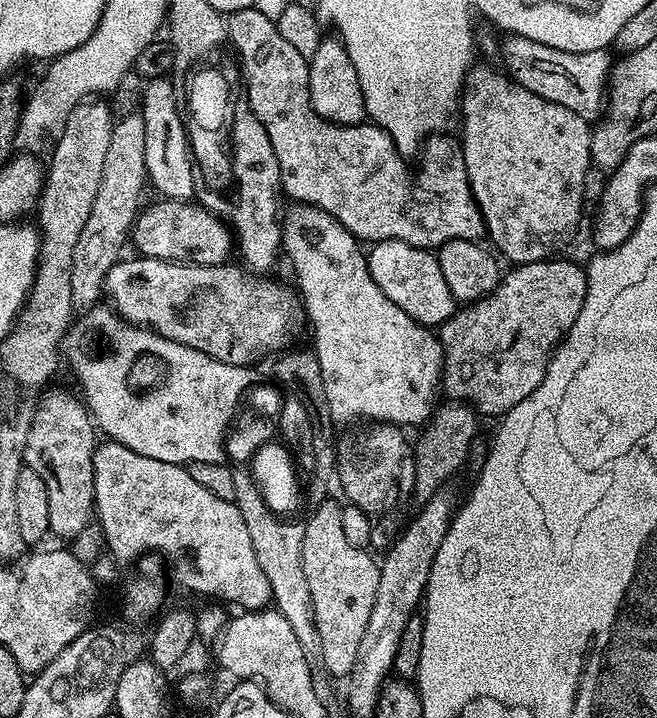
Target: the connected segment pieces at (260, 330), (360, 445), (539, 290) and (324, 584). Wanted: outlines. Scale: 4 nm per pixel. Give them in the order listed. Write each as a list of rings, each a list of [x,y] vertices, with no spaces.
[[[140,256],[135,259],[136,260],[127,260],[127,258],[121,259],[119,263],[115,264],[110,272],[106,274],[104,280],[103,291],[106,293],[107,298],[109,296],[109,298],[112,299],[112,301],[110,301],[111,307],[121,320],[126,320],[129,324],[134,324],[141,328],[150,328],[160,336],[170,338],[182,346],[190,346],[194,350],[202,350],[207,356],[213,356],[215,360],[223,364],[252,366],[255,360],[260,360],[263,356],[269,355],[268,357],[271,357],[273,354],[279,354],[285,351],[287,344],[284,343],[288,340],[288,327],[292,324],[292,311],[294,311],[295,308],[297,311],[298,308],[298,300],[291,287],[289,287],[290,289],[283,288],[282,285],[275,284],[274,281],[268,280],[272,278],[253,278],[243,271],[240,273],[239,270],[232,265],[232,262],[225,262],[223,264],[189,264],[175,260],[159,260],[156,256]]]
[[[372,426],[365,434],[364,440],[356,440],[348,449],[341,451],[338,456],[338,484],[344,487],[343,499],[348,504],[358,506],[367,516],[379,518],[395,508],[400,508],[409,499],[413,499],[416,490],[416,457],[413,445],[403,436],[401,429],[396,426]]]
[[[549,258],[539,260],[533,264],[518,264],[509,267],[507,271],[501,275],[500,285],[493,290],[490,295],[484,297],[483,300],[476,301],[475,304],[470,304],[461,307],[451,318],[439,325],[438,335],[440,345],[444,347],[444,374],[442,377],[442,388],[446,393],[449,392],[449,397],[455,398],[460,402],[467,402],[477,413],[485,412],[488,416],[496,416],[495,418],[503,417],[505,412],[508,412],[514,406],[518,406],[518,402],[522,402],[526,398],[530,398],[530,394],[534,394],[534,390],[538,390],[538,386],[542,382],[542,378],[546,374],[548,364],[552,361],[552,354],[560,347],[561,340],[568,333],[570,328],[574,326],[574,322],[578,318],[578,314],[582,310],[582,302],[586,298],[586,290],[588,289],[588,273],[583,267],[580,268],[572,260],[560,260],[561,258]]]
[[[327,498],[320,505],[311,509],[312,517],[303,521],[304,537],[302,538],[302,570],[306,570],[306,583],[310,585],[310,602],[314,606],[314,626],[318,626],[318,638],[320,639],[319,663],[324,663],[324,668],[332,676],[347,678],[352,675],[354,666],[358,662],[358,646],[362,646],[362,634],[366,634],[366,626],[370,623],[370,612],[374,610],[374,602],[378,594],[378,578],[380,577],[380,564],[371,556],[371,551],[352,545],[346,539],[346,533],[342,531],[342,504],[339,499]]]

